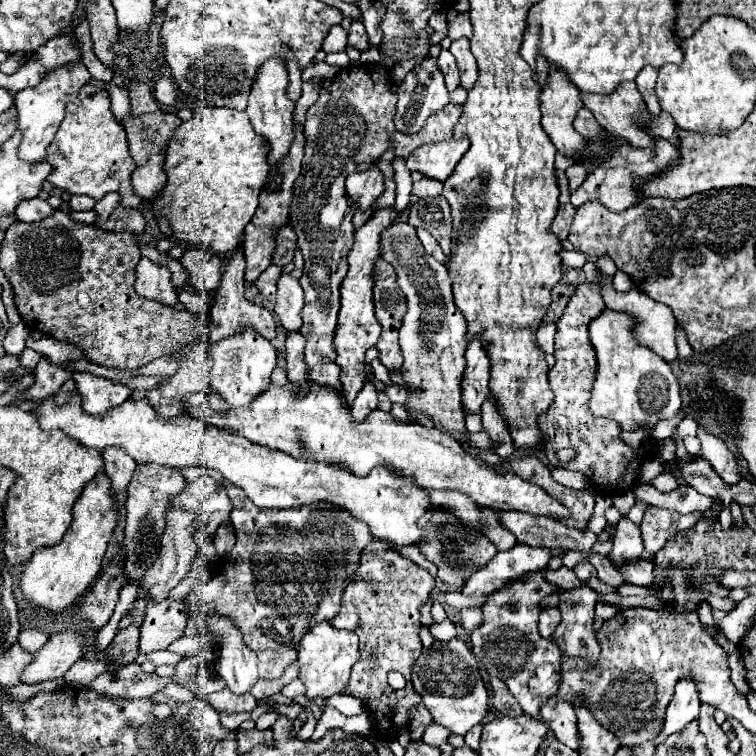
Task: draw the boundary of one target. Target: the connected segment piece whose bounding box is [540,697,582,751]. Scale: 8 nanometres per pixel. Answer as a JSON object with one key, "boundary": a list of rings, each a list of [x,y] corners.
{"boundary":[[[552,697],[552,701],[548,701],[548,705],[544,705],[544,709],[540,709],[546,725],[554,731],[556,739],[564,745],[568,745],[570,749],[580,747],[580,733],[578,733],[578,717],[572,705],[564,705],[564,701],[556,701]]]}

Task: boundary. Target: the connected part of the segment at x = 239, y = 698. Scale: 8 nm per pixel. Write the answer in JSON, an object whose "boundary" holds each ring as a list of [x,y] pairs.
{"boundary":[[[224,689],[218,693],[212,693],[208,697],[204,697],[214,709],[224,711],[224,713],[234,713],[234,711],[252,711],[256,707],[256,699],[250,693],[242,693],[242,695],[234,695],[232,691]]]}

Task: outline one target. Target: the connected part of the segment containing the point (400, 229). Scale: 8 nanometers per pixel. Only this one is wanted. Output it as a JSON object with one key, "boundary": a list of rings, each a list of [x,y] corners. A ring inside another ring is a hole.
{"boundary":[[[396,221],[382,237],[384,261],[392,263],[398,273],[398,285],[402,287],[408,303],[400,327],[400,349],[404,355],[402,379],[408,389],[406,411],[410,417],[428,415],[432,427],[444,427],[468,437],[462,407],[462,377],[466,369],[466,321],[454,303],[452,279],[444,263],[426,255],[416,229],[408,223]]]}

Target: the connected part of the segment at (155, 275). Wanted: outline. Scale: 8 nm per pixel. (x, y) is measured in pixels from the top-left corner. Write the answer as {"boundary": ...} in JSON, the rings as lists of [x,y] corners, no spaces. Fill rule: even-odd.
{"boundary":[[[140,259],[136,265],[136,293],[140,293],[142,297],[150,297],[158,303],[164,305],[176,305],[178,297],[176,297],[176,289],[170,283],[170,273],[168,267],[160,267],[156,263],[152,263],[150,259]]]}

